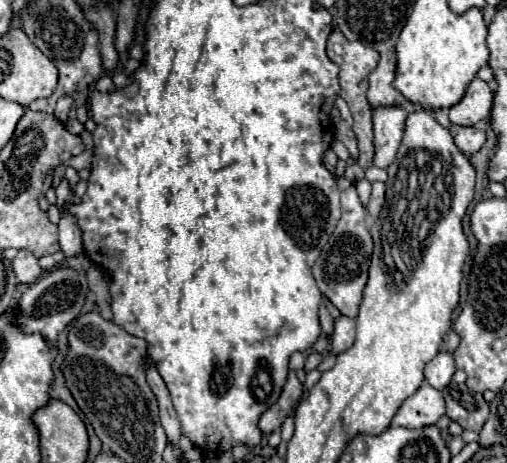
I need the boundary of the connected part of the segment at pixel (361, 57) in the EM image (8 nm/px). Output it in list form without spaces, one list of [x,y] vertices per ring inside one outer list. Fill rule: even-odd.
[[[335,29],[331,35],[329,35],[329,41],[327,41],[327,55],[331,61],[335,61],[339,65],[339,85],[341,85],[341,97],[347,101],[349,109],[351,109],[351,115],[353,115],[353,131],[357,135],[357,141],[359,141],[359,165],[363,169],[371,167],[373,163],[373,153],[375,153],[375,147],[373,147],[373,119],[371,119],[371,107],[367,103],[367,77],[369,73],[377,67],[377,61],[379,61],[379,53],[371,47],[365,47],[363,43],[351,43],[347,41],[347,37]]]

